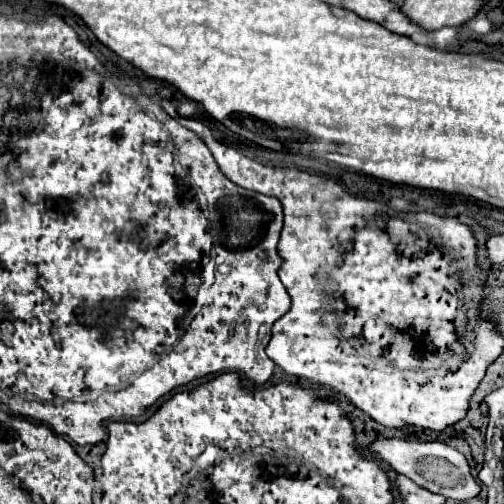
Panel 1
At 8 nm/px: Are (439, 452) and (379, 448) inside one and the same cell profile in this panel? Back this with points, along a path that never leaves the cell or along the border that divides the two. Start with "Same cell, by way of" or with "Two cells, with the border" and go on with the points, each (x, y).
Same cell, by way of (409, 453)

